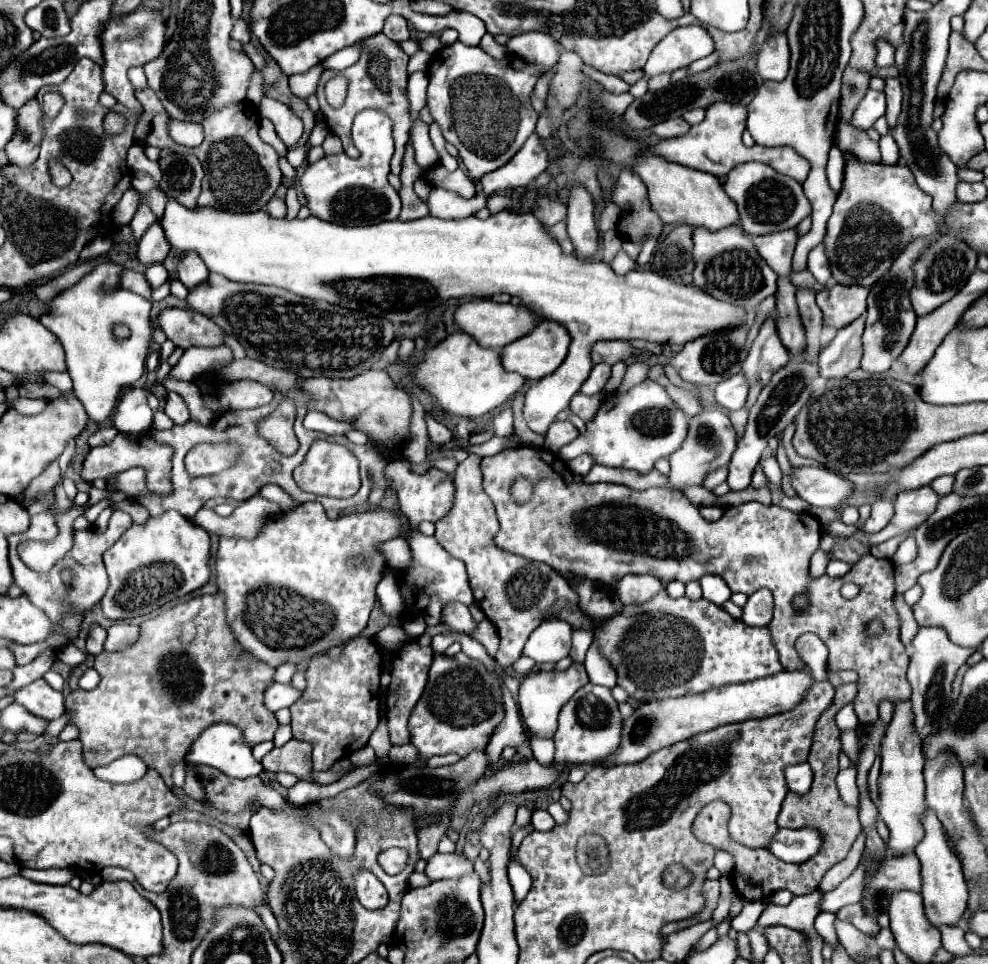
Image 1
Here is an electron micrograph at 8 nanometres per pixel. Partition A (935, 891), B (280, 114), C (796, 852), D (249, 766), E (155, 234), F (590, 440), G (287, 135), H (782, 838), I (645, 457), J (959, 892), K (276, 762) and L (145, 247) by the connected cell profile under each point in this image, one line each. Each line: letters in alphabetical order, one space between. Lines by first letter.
A J
B G
C H
D
E L
F I
K

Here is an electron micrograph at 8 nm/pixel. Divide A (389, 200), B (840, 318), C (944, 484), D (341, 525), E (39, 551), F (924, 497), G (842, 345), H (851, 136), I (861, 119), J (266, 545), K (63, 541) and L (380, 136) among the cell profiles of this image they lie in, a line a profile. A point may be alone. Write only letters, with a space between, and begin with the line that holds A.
A L
B
C
D J
E K
F
G
H
I

